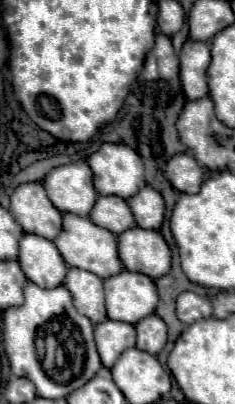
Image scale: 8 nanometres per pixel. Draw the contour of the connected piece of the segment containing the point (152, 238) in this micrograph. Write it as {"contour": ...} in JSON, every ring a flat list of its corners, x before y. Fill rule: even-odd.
{"contour":[[125,230,117,236,117,250,127,270,141,272,153,280,165,276,171,268,171,250,157,230]]}

